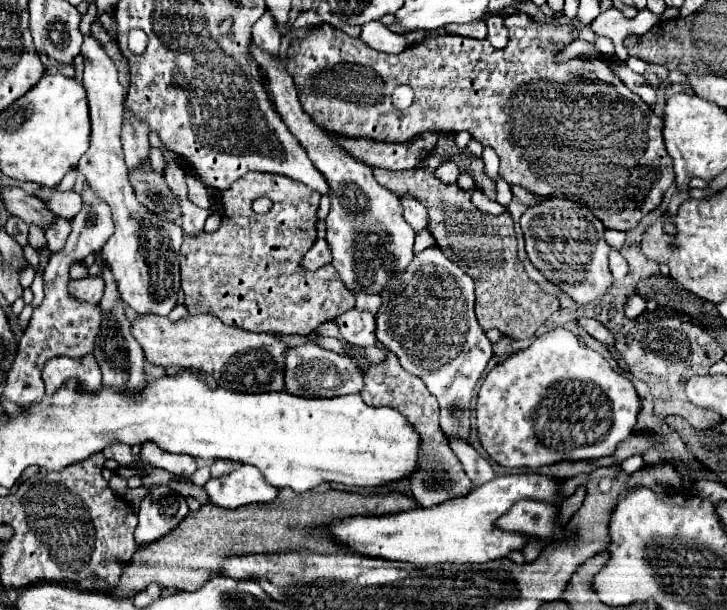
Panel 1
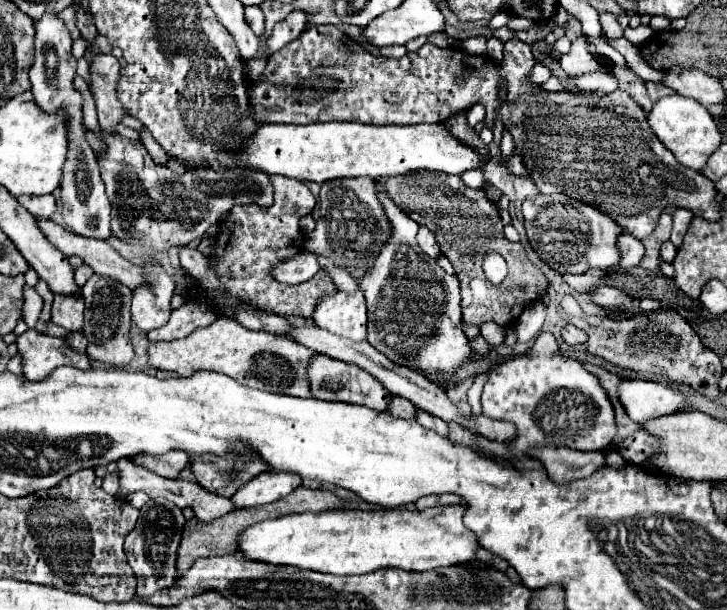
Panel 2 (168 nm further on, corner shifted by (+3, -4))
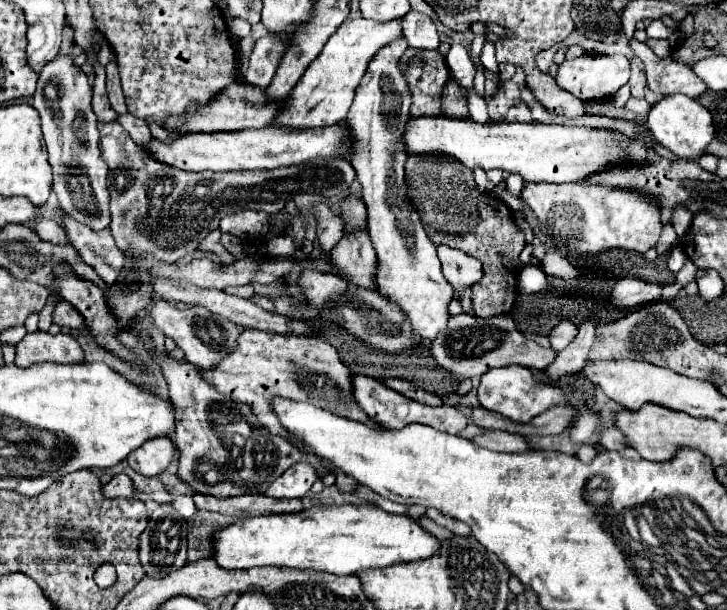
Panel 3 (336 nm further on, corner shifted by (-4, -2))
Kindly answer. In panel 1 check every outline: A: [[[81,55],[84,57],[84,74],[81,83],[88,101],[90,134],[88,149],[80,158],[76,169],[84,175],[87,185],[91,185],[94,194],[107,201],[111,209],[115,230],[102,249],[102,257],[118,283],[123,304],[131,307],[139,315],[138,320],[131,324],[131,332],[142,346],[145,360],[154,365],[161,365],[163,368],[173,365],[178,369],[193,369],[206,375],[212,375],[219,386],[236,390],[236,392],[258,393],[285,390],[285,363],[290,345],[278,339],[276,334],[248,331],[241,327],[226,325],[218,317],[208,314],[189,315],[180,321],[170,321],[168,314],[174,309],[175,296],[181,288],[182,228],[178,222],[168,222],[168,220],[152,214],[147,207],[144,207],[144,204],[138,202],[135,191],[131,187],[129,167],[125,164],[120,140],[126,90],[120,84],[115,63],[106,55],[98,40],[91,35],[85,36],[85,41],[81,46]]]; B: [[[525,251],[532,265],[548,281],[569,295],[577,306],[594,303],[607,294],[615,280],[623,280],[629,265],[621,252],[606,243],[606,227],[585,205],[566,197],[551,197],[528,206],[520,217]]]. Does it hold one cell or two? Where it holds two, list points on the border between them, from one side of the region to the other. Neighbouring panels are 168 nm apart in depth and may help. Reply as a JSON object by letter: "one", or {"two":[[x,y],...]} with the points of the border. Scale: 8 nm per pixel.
{"A":{"two":[[139,316],[149,314],[167,316]]},"B":{"two":[[611,249],[608,254],[608,271],[614,280]]}}

